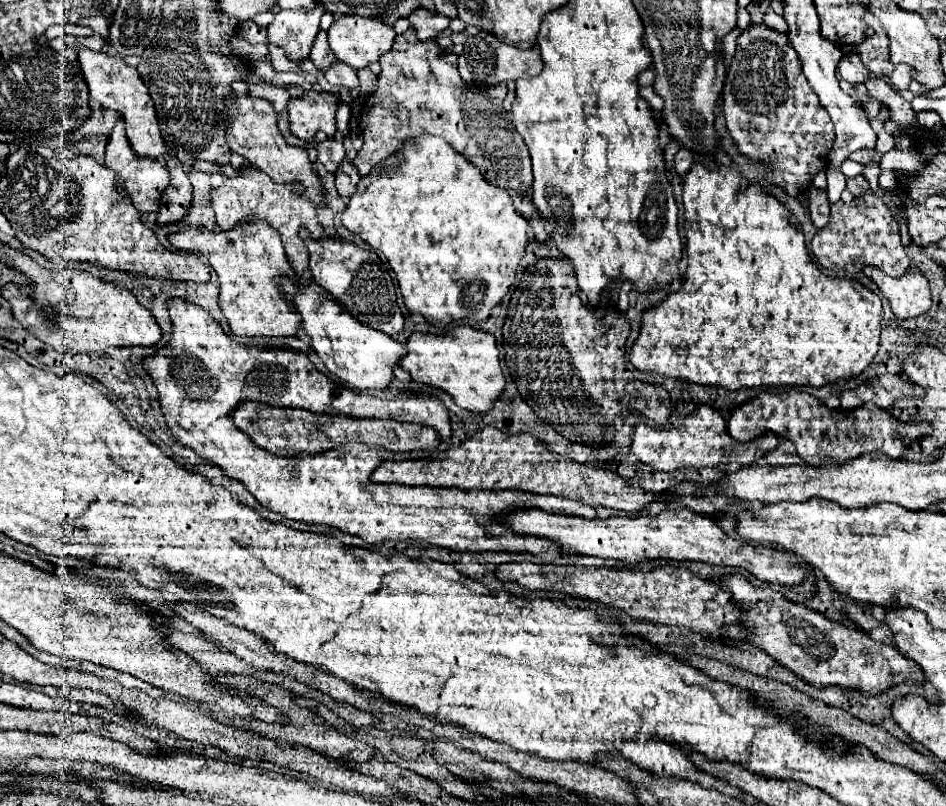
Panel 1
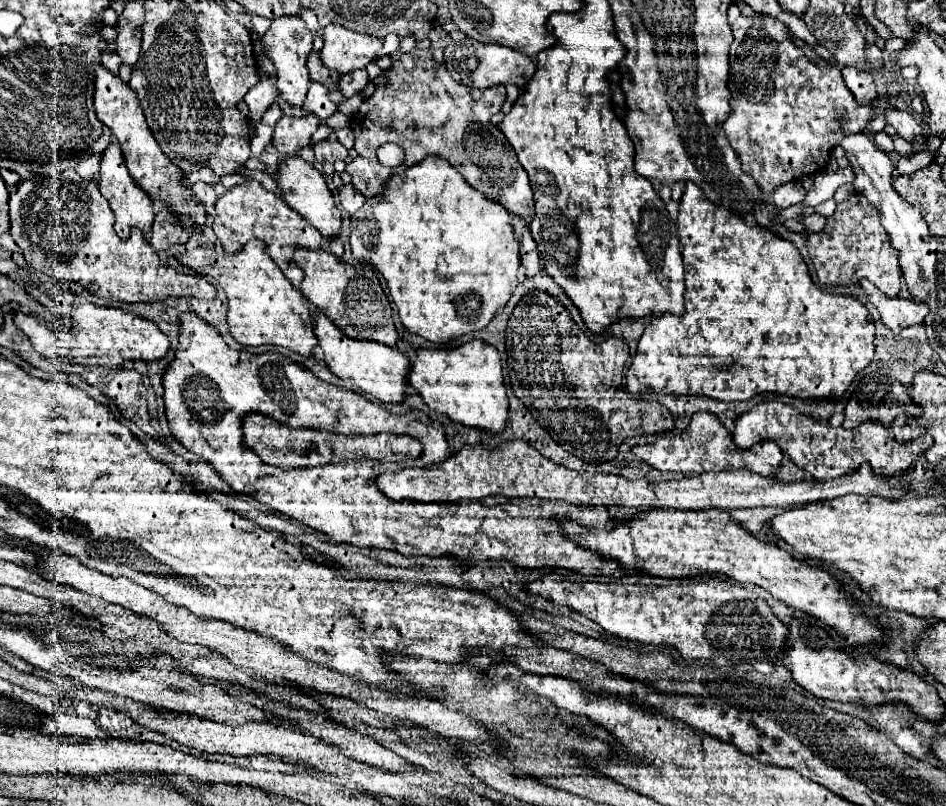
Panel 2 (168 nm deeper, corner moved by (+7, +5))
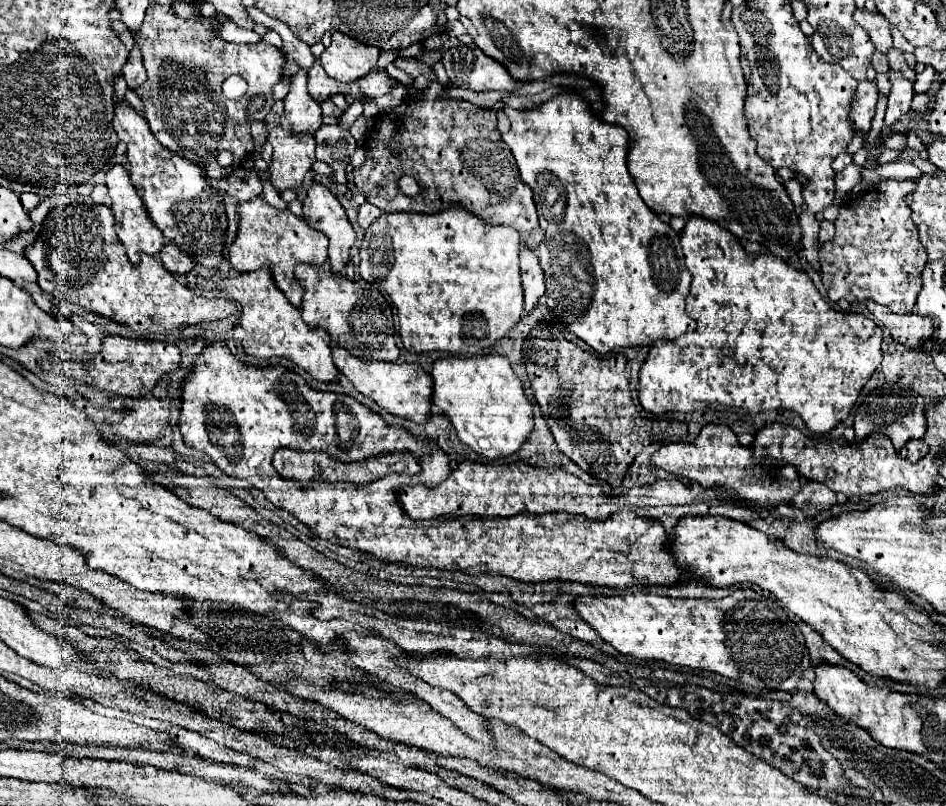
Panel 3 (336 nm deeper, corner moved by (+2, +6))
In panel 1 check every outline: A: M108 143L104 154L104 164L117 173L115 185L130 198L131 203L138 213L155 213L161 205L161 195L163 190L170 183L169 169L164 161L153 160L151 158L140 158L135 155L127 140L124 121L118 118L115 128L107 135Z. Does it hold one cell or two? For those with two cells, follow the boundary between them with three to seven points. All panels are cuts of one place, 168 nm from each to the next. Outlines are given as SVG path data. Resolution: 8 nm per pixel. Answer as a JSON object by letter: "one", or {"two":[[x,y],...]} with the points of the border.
{"A":"one"}

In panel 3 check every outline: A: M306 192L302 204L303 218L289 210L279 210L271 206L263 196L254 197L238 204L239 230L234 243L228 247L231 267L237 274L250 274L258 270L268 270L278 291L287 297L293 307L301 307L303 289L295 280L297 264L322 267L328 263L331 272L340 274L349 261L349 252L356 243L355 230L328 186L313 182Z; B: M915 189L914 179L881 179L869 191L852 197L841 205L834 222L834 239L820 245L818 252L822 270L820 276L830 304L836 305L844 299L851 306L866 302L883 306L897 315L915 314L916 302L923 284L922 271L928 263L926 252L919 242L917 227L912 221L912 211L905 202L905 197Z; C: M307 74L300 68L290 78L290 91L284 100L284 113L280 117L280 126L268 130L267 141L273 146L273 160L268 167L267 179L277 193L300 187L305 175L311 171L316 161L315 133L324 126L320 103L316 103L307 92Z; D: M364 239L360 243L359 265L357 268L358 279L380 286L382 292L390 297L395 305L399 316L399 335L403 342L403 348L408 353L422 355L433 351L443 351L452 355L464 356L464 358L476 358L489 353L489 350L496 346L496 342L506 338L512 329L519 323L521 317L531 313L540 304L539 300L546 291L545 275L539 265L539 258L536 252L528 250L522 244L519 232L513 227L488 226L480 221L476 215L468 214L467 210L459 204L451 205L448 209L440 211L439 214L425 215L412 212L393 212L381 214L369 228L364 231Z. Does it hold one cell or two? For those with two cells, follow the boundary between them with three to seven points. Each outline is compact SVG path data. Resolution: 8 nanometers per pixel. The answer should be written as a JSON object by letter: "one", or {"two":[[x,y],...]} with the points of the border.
{"A":{"two":[[303,217],[309,226],[326,237],[327,262]]},"B":"one","C":{"two":[[279,126],[290,133],[305,133],[313,136]]},"D":{"two":[[523,245],[519,249],[519,277],[523,288],[524,313]]}}

